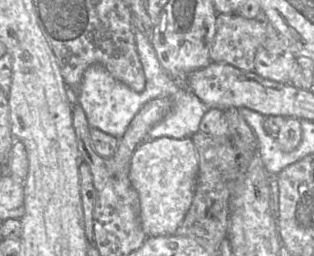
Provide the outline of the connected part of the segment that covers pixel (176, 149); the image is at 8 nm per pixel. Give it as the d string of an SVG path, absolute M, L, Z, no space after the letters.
M191 138L143 140L130 160L129 178L139 195L140 219L148 237L175 234L194 197L198 155Z

